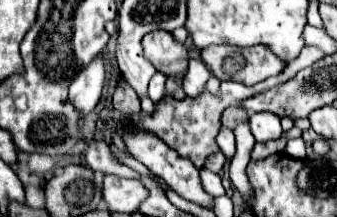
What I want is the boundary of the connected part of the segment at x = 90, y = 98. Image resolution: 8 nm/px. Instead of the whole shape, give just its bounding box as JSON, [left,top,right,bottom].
[69,55,105,115]

